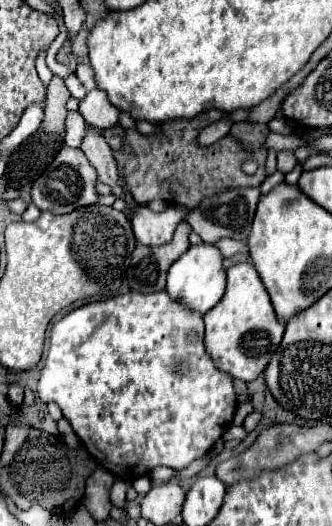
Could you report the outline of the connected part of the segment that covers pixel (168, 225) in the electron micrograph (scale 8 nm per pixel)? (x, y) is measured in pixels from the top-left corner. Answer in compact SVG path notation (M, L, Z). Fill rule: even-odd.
M169 205L169 209L163 213L155 213L147 207L139 207L139 215L131 219L135 239L147 247L159 247L171 241L175 227L185 219L185 215L187 209L179 205Z

